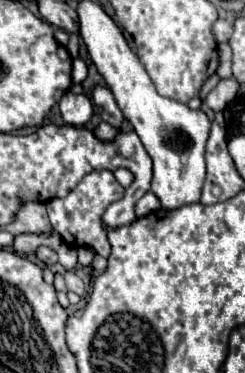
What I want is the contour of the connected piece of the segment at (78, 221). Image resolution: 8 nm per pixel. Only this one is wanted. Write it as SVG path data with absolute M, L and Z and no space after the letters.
M94 171L94 173L88 173L80 181L80 185L76 189L72 189L72 193L68 193L64 199L48 201L46 209L48 209L48 217L50 217L54 231L64 239L64 243L74 245L74 247L88 245L98 255L108 257L110 245L108 245L108 237L106 237L106 231L104 231L100 219L102 219L106 207L110 203L118 201L122 195L124 195L124 187L114 179L112 171Z

